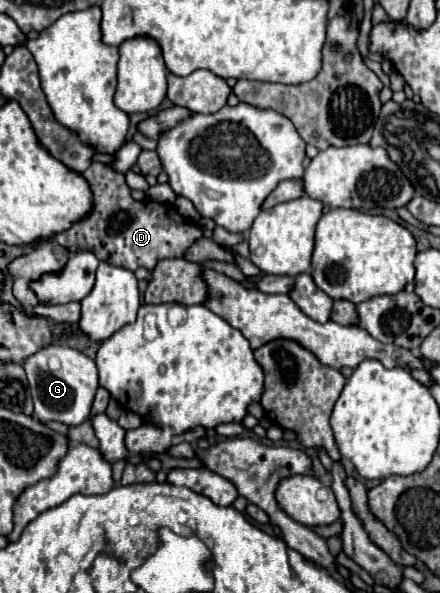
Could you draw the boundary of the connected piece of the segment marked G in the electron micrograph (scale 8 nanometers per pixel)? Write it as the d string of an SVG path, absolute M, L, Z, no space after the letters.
M45 345L37 353L25 359L23 369L29 381L29 393L35 405L33 417L47 423L47 421L61 421L65 425L79 425L91 413L91 403L95 391L99 387L97 381L97 367L95 361L83 355L77 349L65 345Z

